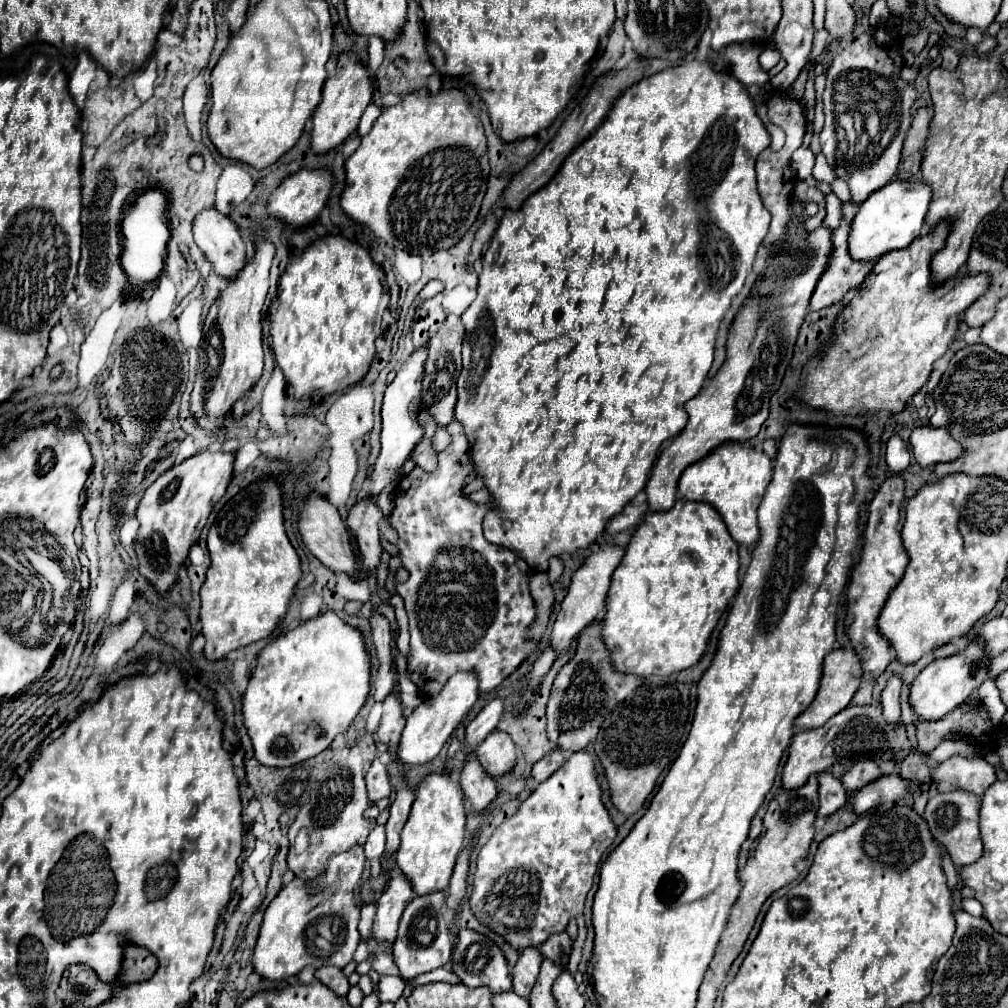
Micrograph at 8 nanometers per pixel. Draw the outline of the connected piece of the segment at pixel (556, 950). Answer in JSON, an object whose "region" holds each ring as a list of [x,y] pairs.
{"region":[[[566,932],[554,934],[542,944],[540,952],[542,952],[544,958],[552,960],[554,964],[566,964],[568,956],[572,952],[572,940],[570,940],[570,936]]]}

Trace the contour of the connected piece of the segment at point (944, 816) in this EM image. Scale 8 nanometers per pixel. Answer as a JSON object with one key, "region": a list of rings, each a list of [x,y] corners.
{"region":[[[956,790],[952,794],[934,794],[924,810],[924,820],[928,822],[928,828],[936,842],[940,842],[946,852],[950,854],[952,862],[956,866],[966,866],[976,862],[982,856],[982,840],[978,830],[978,810],[980,802],[974,794],[966,790]]]}

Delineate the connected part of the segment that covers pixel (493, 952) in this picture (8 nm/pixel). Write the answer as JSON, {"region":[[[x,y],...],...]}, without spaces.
{"region":[[[466,928],[458,930],[456,946],[452,950],[452,972],[460,978],[462,984],[466,984],[470,988],[486,986],[494,994],[506,992],[512,988],[512,974],[510,974],[510,968],[506,964],[506,958],[502,956],[500,948],[490,938],[476,934],[472,930],[466,930]]]}

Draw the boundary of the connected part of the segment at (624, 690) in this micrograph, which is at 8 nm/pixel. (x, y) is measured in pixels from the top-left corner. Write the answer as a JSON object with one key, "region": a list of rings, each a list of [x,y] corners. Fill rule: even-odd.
{"region":[[[590,624],[578,638],[578,650],[574,658],[558,672],[552,694],[548,700],[548,740],[556,748],[582,750],[598,734],[602,720],[640,684],[642,678],[620,674],[610,664],[610,652],[602,642],[602,624]],[[620,674],[620,676],[616,676]]]}

